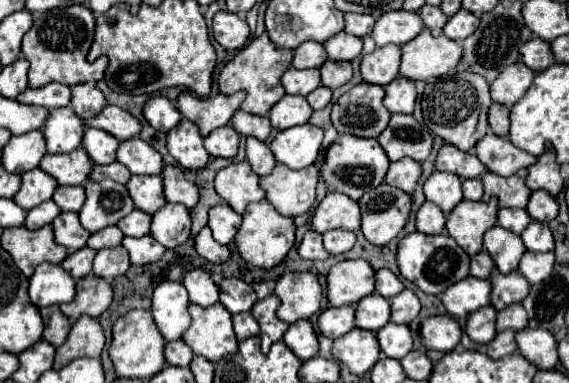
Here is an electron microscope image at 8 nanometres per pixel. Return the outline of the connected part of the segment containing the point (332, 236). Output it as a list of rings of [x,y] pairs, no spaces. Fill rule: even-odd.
[[[332,229],[324,233],[324,247],[330,255],[338,255],[338,253],[346,253],[352,249],[352,245],[356,243],[356,233],[352,231],[344,231],[344,229]]]

